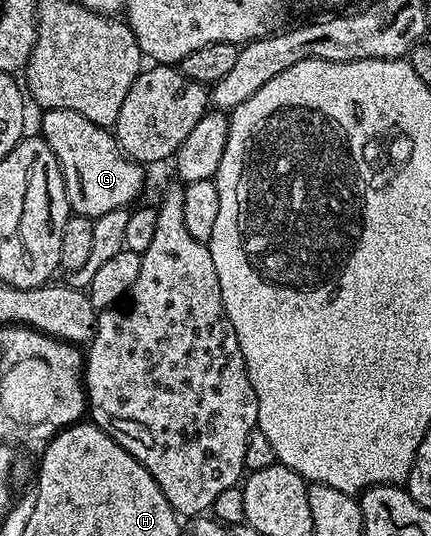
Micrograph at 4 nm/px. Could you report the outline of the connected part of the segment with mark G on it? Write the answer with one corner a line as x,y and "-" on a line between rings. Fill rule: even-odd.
47,110
40,116
39,134
59,160
72,213
95,219
103,212
132,207
140,199
137,197
145,186
146,167
126,155
106,127
70,110

